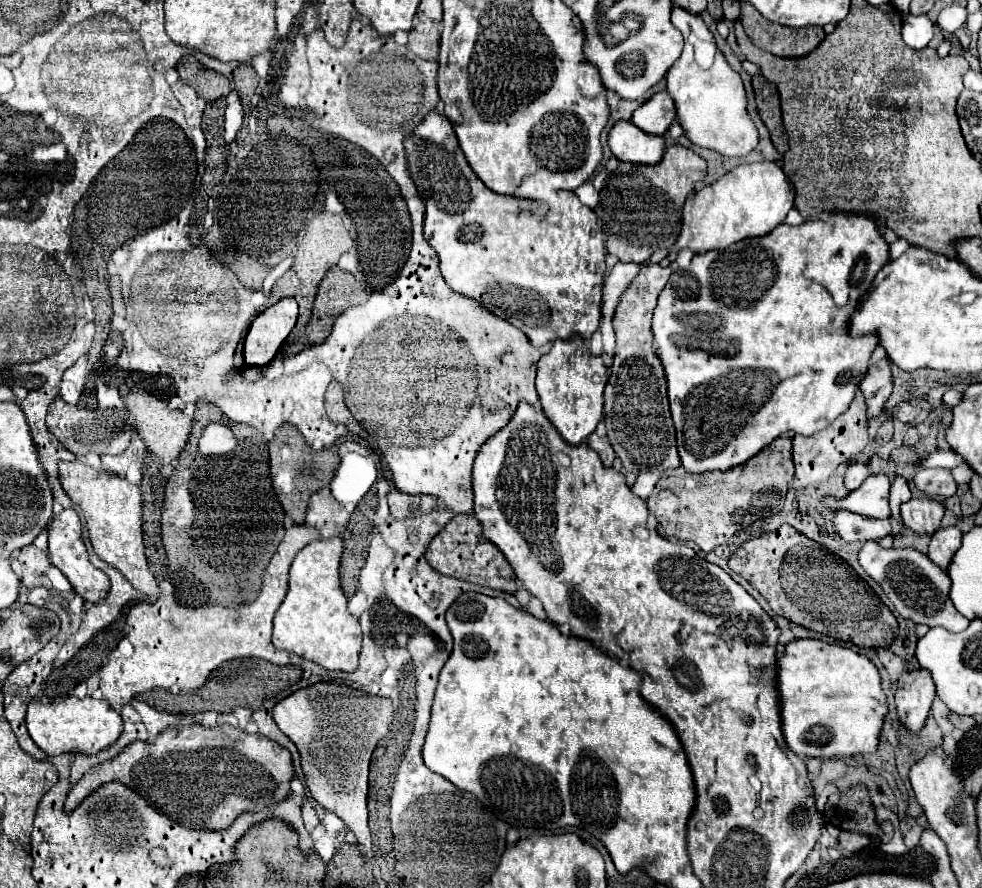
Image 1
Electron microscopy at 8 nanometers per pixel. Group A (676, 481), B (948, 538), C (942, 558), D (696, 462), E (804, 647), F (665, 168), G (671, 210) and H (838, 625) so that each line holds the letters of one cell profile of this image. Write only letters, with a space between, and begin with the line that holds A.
A
B C
D
E
F G
H

